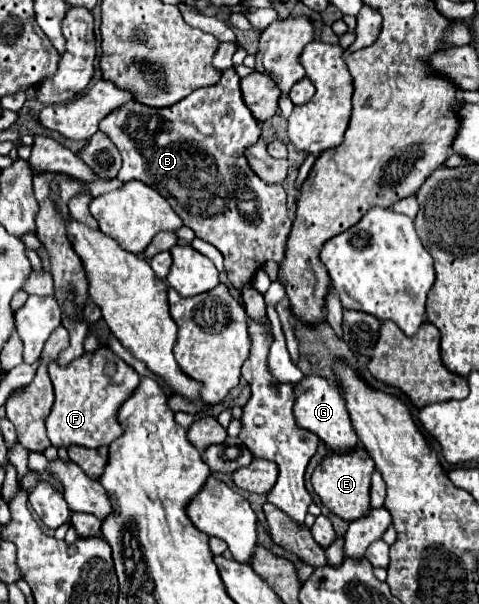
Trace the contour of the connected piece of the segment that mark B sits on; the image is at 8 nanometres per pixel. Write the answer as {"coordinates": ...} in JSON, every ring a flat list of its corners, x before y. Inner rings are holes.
{"coordinates":[[235,67,227,69,227,73,222,74,221,81,213,87,197,89,177,105,165,109,153,109,137,101,127,101,127,105,121,105,119,109,115,109,115,113,109,113,99,123,99,129,107,137,111,137,111,141,121,151,123,167,117,177,121,181,141,181,163,195,175,209,175,213,183,219,183,225,193,229,195,237,215,245,223,253,225,273,229,277,229,283,237,291,243,291,251,283,265,261,283,261,285,241,291,231,291,219,285,207,285,189,281,184,263,183,245,161,243,151,247,149,247,145,253,145,259,139,261,127,243,103,240,77,235,73],[187,175,195,175,197,179,207,183,191,187,191,183,187,183]]}

